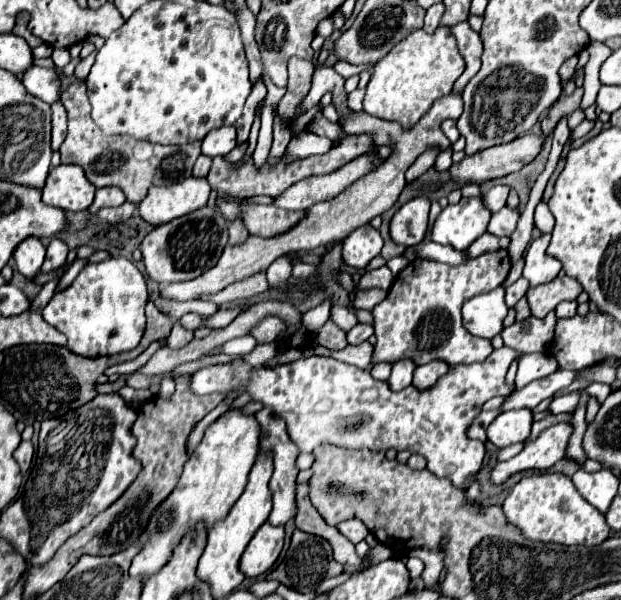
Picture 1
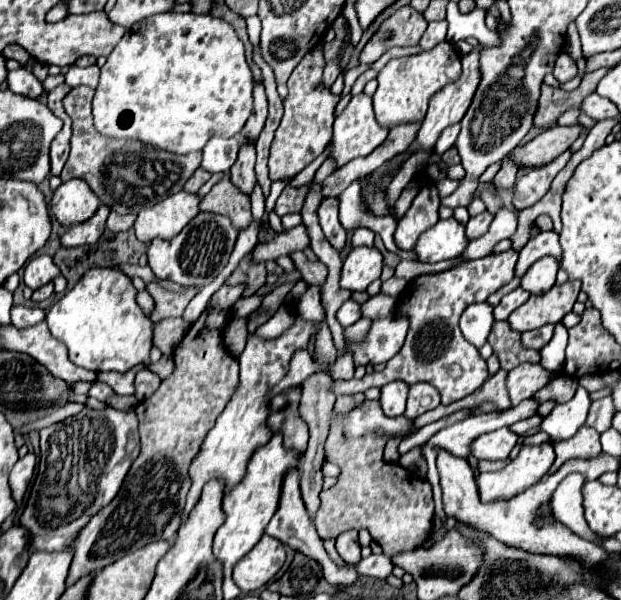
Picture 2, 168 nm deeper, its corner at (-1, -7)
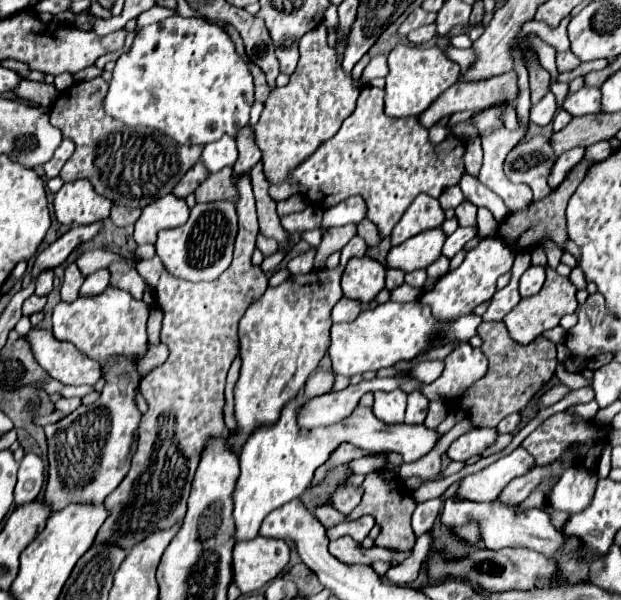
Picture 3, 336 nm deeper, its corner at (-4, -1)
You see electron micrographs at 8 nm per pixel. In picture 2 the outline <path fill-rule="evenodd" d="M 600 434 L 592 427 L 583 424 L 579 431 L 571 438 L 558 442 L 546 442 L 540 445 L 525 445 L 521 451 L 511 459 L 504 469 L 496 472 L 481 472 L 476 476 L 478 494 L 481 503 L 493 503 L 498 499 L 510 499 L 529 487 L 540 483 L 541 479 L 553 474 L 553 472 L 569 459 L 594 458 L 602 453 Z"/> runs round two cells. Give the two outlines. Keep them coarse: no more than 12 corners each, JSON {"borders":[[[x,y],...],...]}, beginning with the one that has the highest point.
{"borders":[[[583,424],[571,438],[554,442],[550,474],[569,459],[602,453],[600,434]],[[554,442],[525,445],[476,476],[481,503],[510,499],[550,475]]]}

